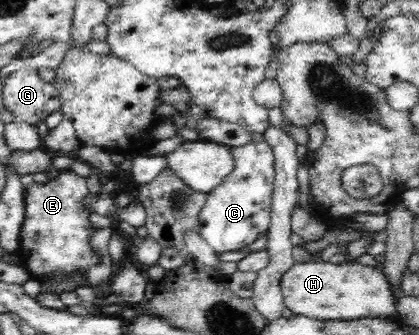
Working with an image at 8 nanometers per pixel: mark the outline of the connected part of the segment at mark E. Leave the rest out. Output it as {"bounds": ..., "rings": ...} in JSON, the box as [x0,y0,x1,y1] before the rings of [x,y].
{"bounds":[16,170,104,283],"rings":[[[60,170],[60,175],[48,180],[46,185],[34,181],[25,191],[24,221],[16,253],[27,272],[40,283],[46,277],[58,279],[80,271],[86,273],[88,267],[98,265],[104,259],[90,246],[95,228],[90,222],[90,211],[82,206],[82,199],[89,193],[86,180],[72,170]]]}

